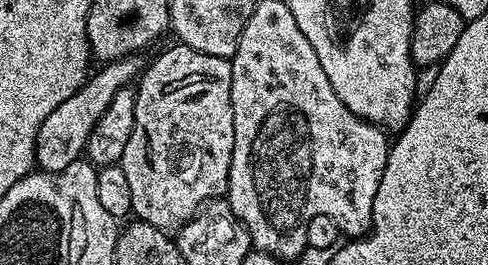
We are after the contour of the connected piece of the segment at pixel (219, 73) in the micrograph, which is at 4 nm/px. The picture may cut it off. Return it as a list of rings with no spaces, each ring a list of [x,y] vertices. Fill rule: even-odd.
[[[174,44],[168,50],[163,50],[151,63],[146,63],[135,90],[135,111],[133,112],[133,133],[129,135],[129,144],[125,144],[125,156],[122,168],[129,179],[129,189],[133,196],[131,214],[138,221],[148,222],[161,230],[170,231],[178,228],[198,211],[199,207],[212,201],[219,200],[226,195],[229,168],[233,156],[233,104],[231,103],[231,64],[228,59],[209,56],[205,52],[197,52],[193,48],[182,44]]]

